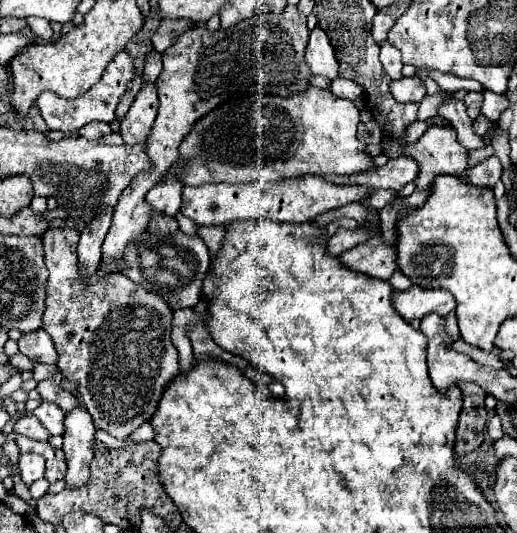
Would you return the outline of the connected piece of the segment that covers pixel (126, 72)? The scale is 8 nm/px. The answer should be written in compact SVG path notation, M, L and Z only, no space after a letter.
M123 49L123 51L117 53L117 57L113 57L113 61L105 69L105 75L101 77L101 81L95 83L83 97L77 97L77 99L71 101L71 99L61 99L59 95L53 95L51 91L43 91L37 97L37 107L39 107L41 117L45 119L47 127L53 129L53 131L65 131L65 133L77 131L91 121L111 123L115 119L115 109L119 105L119 99L127 91L127 85L133 81L133 77L135 77L133 57Z

